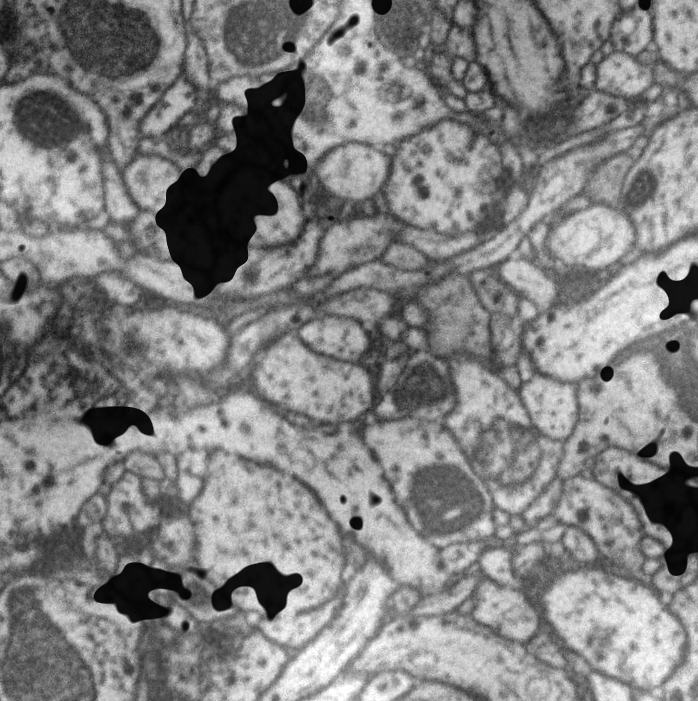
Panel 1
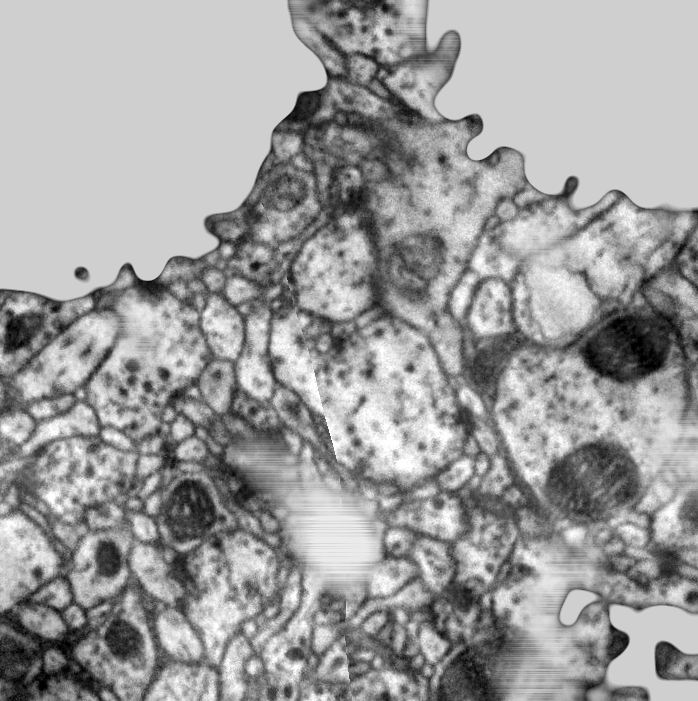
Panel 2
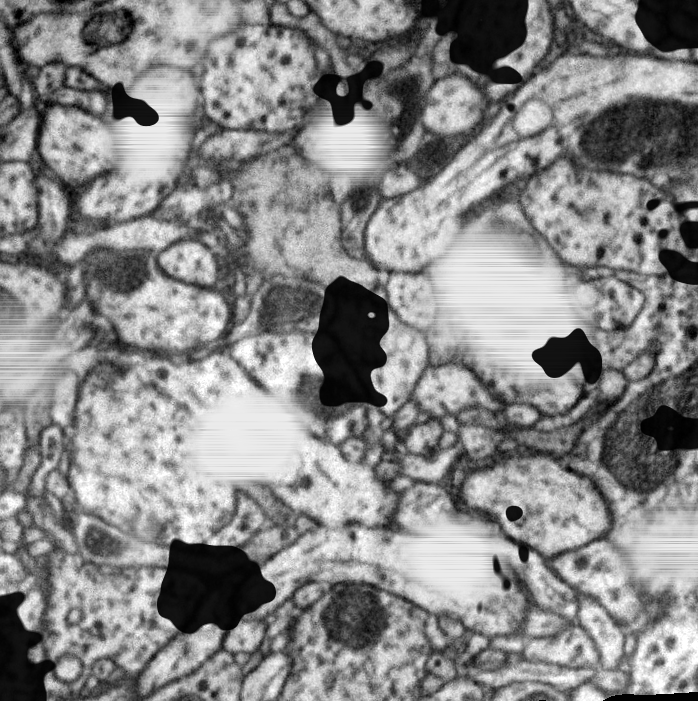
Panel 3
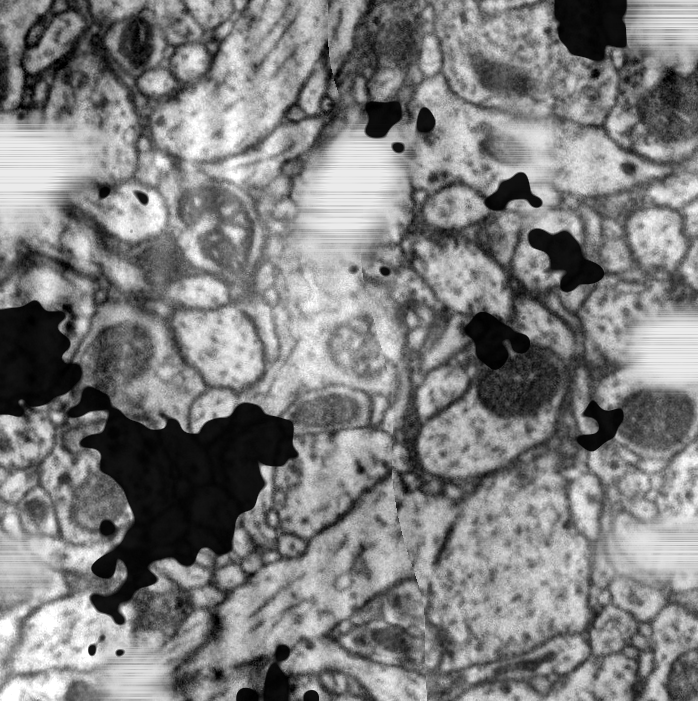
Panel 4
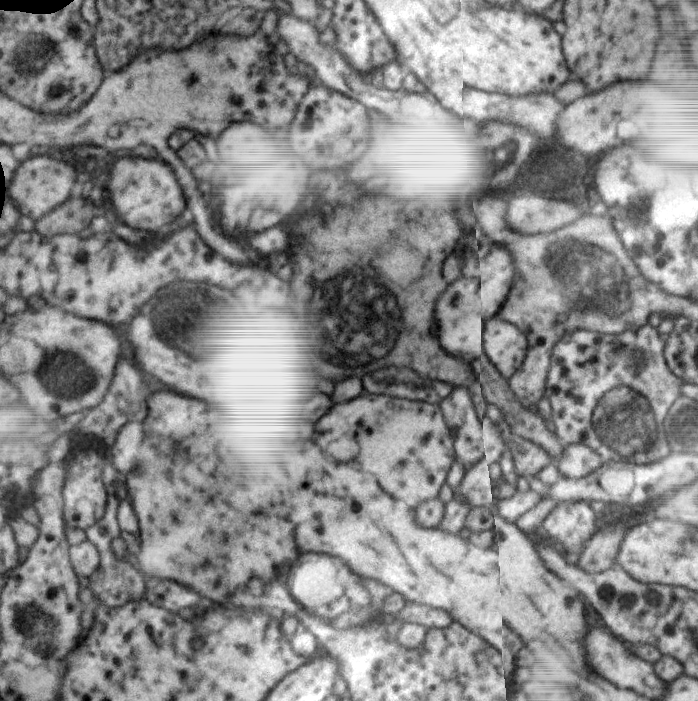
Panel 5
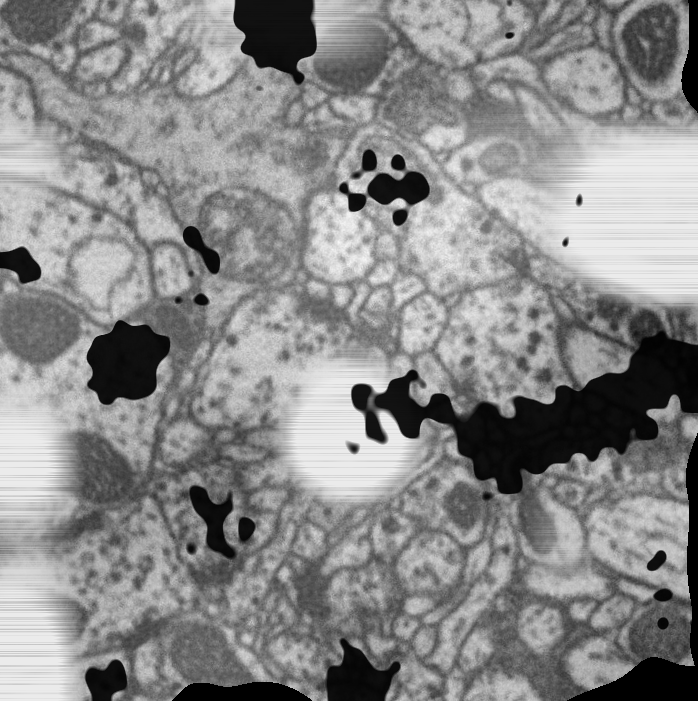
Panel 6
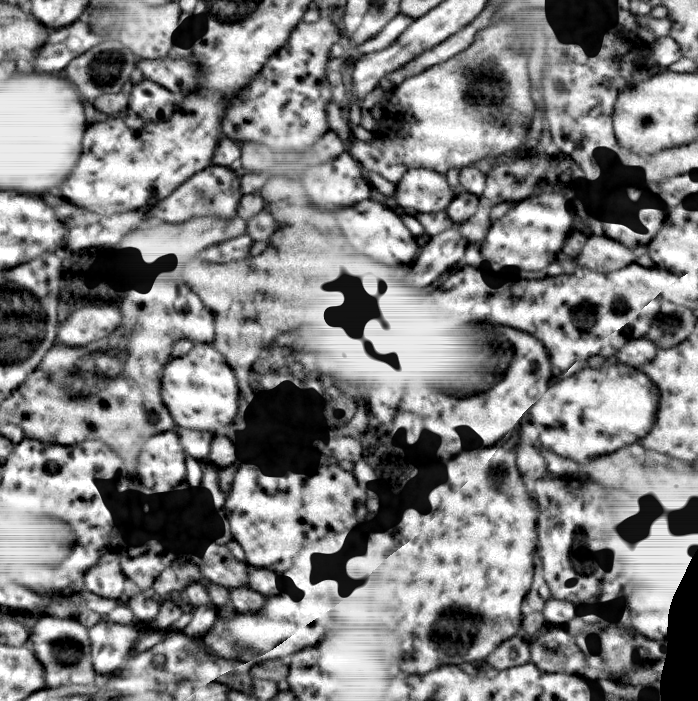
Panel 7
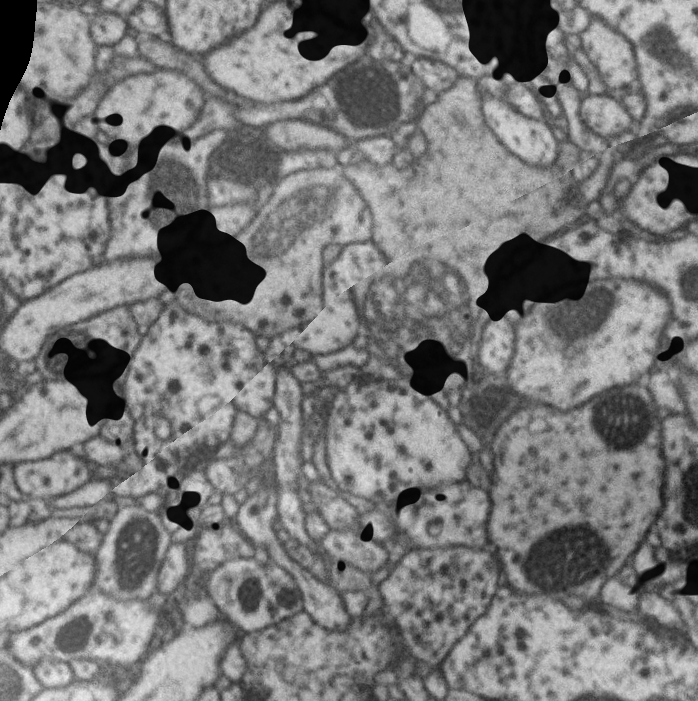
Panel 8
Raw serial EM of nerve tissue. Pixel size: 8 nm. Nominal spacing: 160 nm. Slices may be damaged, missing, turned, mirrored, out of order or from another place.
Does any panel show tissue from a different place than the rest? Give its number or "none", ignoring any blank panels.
none

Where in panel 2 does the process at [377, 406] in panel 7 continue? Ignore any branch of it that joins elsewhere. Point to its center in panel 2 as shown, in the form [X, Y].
[488, 312]

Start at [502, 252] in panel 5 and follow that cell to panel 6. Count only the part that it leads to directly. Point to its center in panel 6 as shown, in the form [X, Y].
[340, 246]

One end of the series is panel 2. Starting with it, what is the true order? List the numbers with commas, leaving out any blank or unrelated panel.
2, 6, 8, 7, 5, 4, 3, 1

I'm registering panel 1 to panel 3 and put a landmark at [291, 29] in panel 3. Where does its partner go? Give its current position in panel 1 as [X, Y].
[476, 125]

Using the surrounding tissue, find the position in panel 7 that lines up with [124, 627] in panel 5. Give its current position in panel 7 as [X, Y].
[538, 689]

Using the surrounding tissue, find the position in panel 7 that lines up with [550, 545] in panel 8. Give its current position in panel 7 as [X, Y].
[448, 612]

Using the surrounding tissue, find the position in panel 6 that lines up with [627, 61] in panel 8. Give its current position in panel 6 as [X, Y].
[98, 3]

